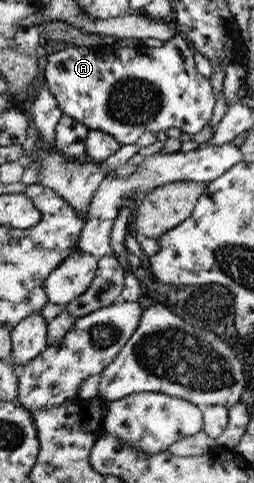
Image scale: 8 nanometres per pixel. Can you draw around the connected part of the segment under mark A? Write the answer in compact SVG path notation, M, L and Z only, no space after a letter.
M181 33L163 42L161 47L150 47L146 41L138 47L126 51L125 61L113 51L110 44L100 47L71 46L52 52L45 68L46 85L60 101L60 107L66 115L87 124L91 130L100 130L113 135L124 146L139 144L139 140L150 132L166 131L175 127L181 134L195 136L211 122L215 111L215 95L212 81L195 69L193 51Z

